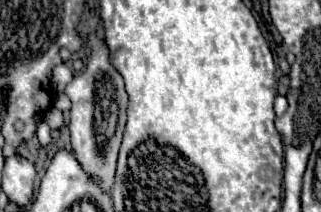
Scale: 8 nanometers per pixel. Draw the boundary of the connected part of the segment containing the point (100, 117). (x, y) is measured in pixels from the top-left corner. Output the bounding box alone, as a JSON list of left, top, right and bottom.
[65,32,129,190]

